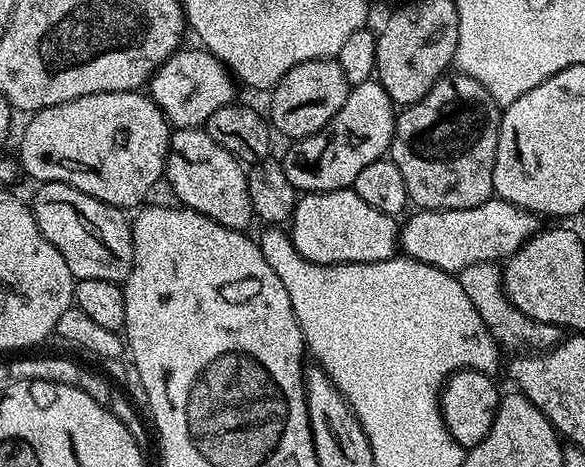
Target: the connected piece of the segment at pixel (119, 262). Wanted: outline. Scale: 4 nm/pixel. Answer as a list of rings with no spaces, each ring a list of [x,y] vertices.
[[[43,182],[36,188],[33,211],[39,232],[63,255],[72,276],[79,280],[126,280],[133,267],[128,217],[68,184]]]

